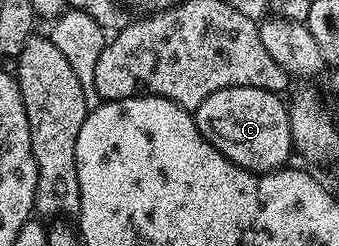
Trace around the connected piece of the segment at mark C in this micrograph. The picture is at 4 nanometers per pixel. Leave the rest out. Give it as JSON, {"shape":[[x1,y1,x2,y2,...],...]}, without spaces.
{"shape":[[228,87,211,93,203,101,203,105,195,108,195,118,199,133,219,153,227,156,235,165,239,165,248,171,264,173,284,168,285,163,293,151,293,138,291,137,291,125,289,124,289,112,286,104,281,104,282,96,272,91,255,89,254,87]]}

